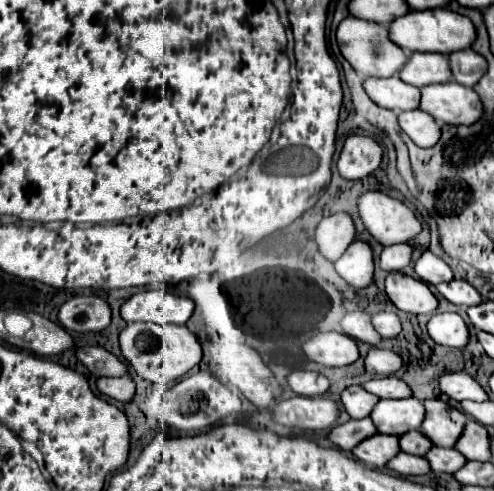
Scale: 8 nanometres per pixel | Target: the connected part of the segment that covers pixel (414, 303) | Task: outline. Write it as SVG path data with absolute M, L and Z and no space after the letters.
M390 273L386 277L386 293L390 301L400 311L406 311L406 313L426 315L438 307L438 299L430 291L430 287L424 281L404 275L404 273Z

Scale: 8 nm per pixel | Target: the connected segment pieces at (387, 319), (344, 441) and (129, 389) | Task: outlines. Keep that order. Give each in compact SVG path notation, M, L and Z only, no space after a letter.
M380 311L380 313L372 315L372 323L374 323L376 331L382 333L382 337L396 337L402 331L400 319L392 311Z
M366 417L366 419L350 419L348 423L344 425L338 425L332 429L330 433L330 441L334 441L340 449L344 451L352 451L358 443L362 443L364 439L376 435L378 429L372 425L372 419Z
M98 377L96 387L100 393L118 399L118 401L132 401L136 393L136 385L130 377Z

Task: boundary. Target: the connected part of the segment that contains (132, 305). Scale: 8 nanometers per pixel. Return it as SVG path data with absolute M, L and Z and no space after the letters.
M166 289L160 290L163 291L142 291L132 295L120 309L122 319L126 323L150 321L158 325L184 325L194 311L194 303L188 297L178 297Z

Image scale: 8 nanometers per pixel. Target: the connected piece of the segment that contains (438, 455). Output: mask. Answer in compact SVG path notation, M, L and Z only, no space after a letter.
M432 447L426 459L430 461L432 471L444 471L444 473L456 473L466 463L466 457L458 449L444 449L444 447Z

